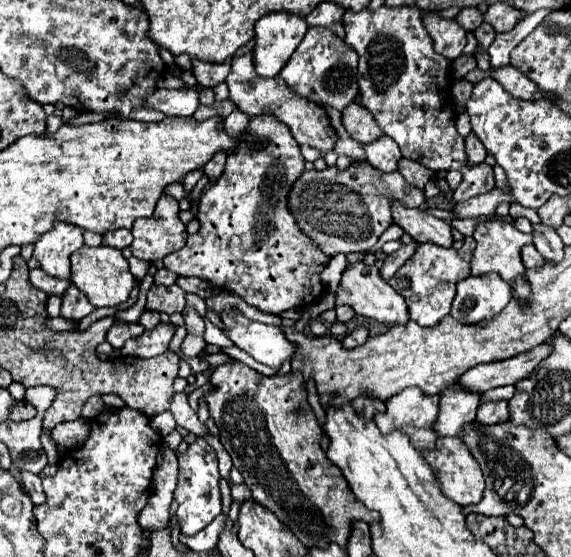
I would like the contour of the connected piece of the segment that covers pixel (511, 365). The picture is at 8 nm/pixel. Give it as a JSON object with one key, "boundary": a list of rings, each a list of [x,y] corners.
{"boundary":[[[547,343],[537,345],[535,349],[515,355],[505,361],[491,361],[487,365],[479,365],[463,373],[455,385],[473,391],[473,393],[485,393],[489,389],[501,387],[501,385],[515,385],[519,379],[525,379],[541,359],[545,359],[551,353],[551,347]]]}

